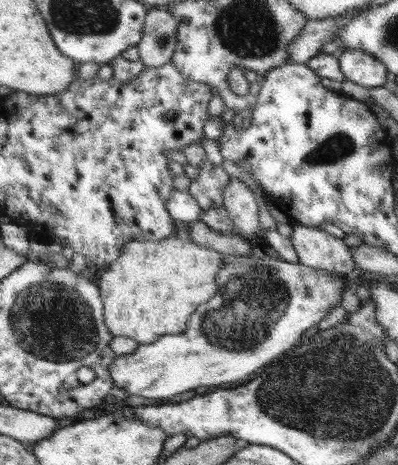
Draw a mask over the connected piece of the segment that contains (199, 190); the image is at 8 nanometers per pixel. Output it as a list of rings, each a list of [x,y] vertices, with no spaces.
[[[207,158],[198,165],[199,174],[192,179],[188,192],[200,204],[200,213],[210,208],[221,207],[223,193],[230,177],[222,166],[215,166]]]

